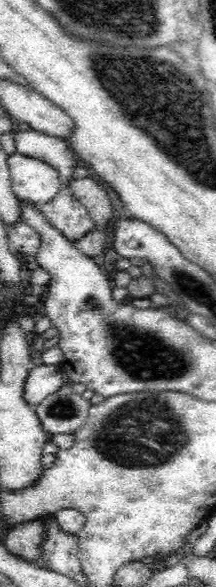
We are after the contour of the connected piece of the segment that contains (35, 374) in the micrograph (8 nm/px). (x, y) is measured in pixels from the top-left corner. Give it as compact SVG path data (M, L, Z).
M42 365L32 368L25 380L23 397L31 406L35 407L48 398L56 389L64 384L62 378L63 366Z

